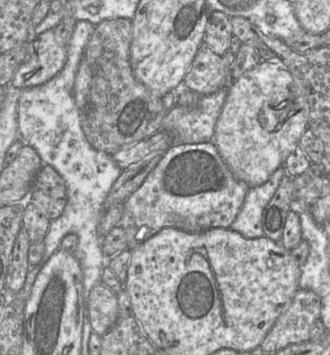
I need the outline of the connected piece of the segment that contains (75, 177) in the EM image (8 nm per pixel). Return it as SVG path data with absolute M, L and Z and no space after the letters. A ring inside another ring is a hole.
M77 21L69 44L63 69L44 84L22 89L18 102L19 139L30 145L40 156L43 164L52 166L64 179L67 188L67 204L62 215L50 222L45 236L45 252L39 264L61 248L63 238L70 233L79 238L74 253L84 278L84 299L87 306L90 292L101 282L105 262L110 258L103 252L103 240L99 231L105 210L106 198L122 173L112 155L95 149L87 140L80 121L80 110L74 100L74 82L87 44L95 26L88 21Z

